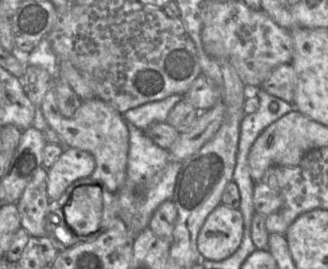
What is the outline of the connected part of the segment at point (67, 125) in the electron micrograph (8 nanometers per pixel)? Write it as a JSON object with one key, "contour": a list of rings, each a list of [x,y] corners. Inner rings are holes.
{"contour":[[[53,88],[46,92],[41,110],[49,127],[63,139],[65,148],[77,148],[94,157],[96,167],[90,178],[102,182],[110,192],[118,192],[126,180],[129,150],[129,132],[123,116],[103,100],[95,97],[82,101],[74,116],[65,118],[59,111]]]}

